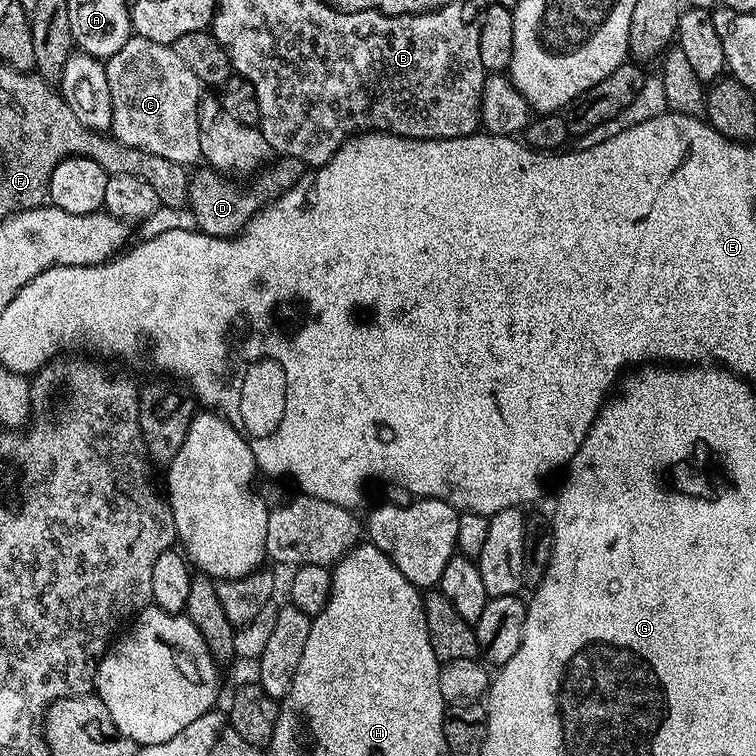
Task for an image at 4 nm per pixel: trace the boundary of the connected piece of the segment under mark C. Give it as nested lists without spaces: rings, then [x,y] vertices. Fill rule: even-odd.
[[[133,34],[104,64],[106,82],[110,82],[112,107],[111,135],[125,144],[169,162],[192,166],[201,159],[198,142],[198,106],[202,95],[199,78],[178,58],[171,44],[150,42]]]

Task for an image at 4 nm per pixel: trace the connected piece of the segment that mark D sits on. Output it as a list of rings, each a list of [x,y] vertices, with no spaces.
[[[280,156],[277,161],[272,168],[272,180],[256,180],[249,188],[231,184],[228,181],[231,179],[207,166],[201,167],[201,172],[193,171],[188,177],[188,204],[196,219],[195,227],[211,236],[236,237],[263,205],[290,190],[290,186],[298,183],[306,171],[306,166],[298,158]]]

